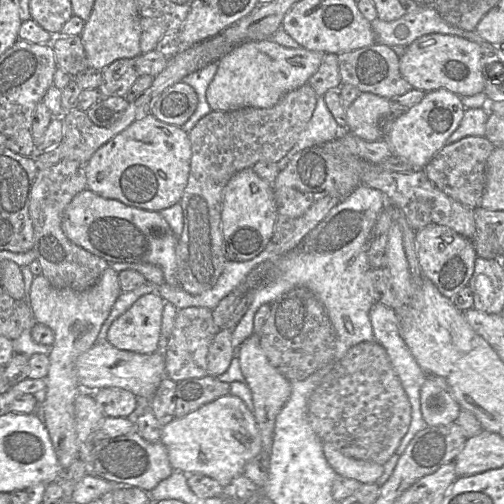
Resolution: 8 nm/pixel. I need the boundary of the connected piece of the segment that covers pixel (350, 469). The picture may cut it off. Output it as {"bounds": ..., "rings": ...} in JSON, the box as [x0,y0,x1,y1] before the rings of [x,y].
{"bounds":[322,442,383,484],"rings":[[[323,442],[322,446],[327,462],[343,477],[355,479],[362,484],[370,484],[376,483],[383,474],[382,464],[348,457],[329,442]]]}

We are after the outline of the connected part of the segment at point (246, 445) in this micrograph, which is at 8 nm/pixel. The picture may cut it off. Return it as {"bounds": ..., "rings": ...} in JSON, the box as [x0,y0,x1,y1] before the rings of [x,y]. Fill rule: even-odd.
{"bounds":[160,393,262,488],"rings":[[[230,393],[183,417],[174,417],[161,428],[160,442],[165,446],[169,462],[175,471],[182,471],[187,477],[192,474],[208,476],[215,479],[224,488],[227,488],[235,477],[243,474],[246,462],[258,456],[262,448],[261,437],[253,413],[243,400]]]}

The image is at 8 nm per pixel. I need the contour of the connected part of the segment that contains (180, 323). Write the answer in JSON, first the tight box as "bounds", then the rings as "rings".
{"bounds":[161,307,219,382],"rings":[[[187,307],[179,309],[172,332],[168,339],[162,339],[161,349],[165,357],[166,377],[174,382],[208,375],[207,356],[210,344],[219,332],[212,317],[212,310],[206,307]]]}

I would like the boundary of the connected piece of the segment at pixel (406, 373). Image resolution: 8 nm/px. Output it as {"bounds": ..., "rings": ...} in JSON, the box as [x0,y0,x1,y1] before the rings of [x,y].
{"bounds":[369,303,428,457],"rings":[[[374,303],[370,309],[369,317],[374,333],[374,340],[385,348],[392,362],[392,366],[399,377],[411,404],[412,417],[409,429],[401,440],[401,443],[398,446],[397,450],[395,451],[400,457],[406,450],[413,437],[420,430],[423,430],[424,428],[426,428],[426,426],[428,426],[422,416],[420,400],[421,388],[426,380],[426,377],[400,335],[398,314],[392,308],[384,306],[381,303]]]}

